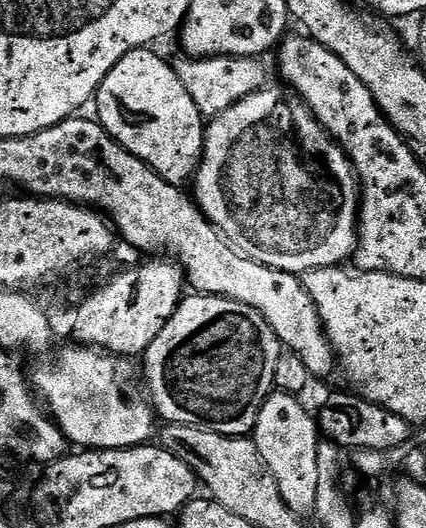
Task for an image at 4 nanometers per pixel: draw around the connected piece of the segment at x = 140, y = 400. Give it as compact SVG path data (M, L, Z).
M71 344L56 356L55 362L43 366L33 374L33 386L38 397L45 403L55 423L67 437L68 443L75 448L89 450L124 450L130 446L150 443L157 434L157 415L145 389L141 370L130 357L108 354L101 350Z

